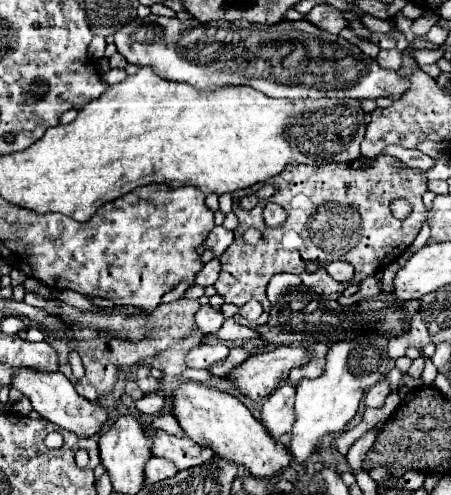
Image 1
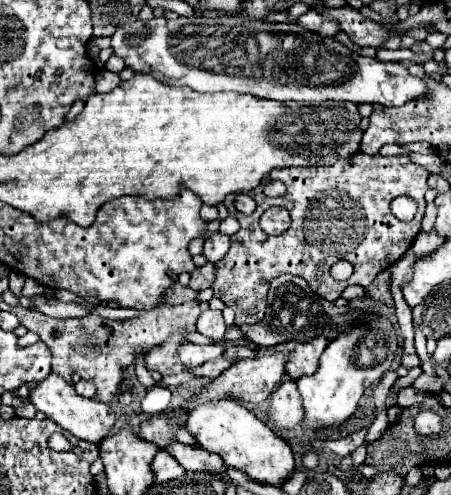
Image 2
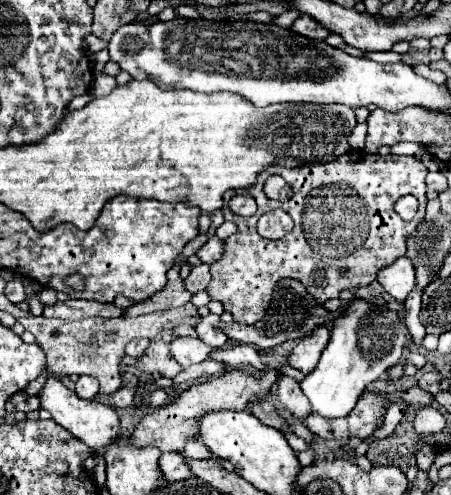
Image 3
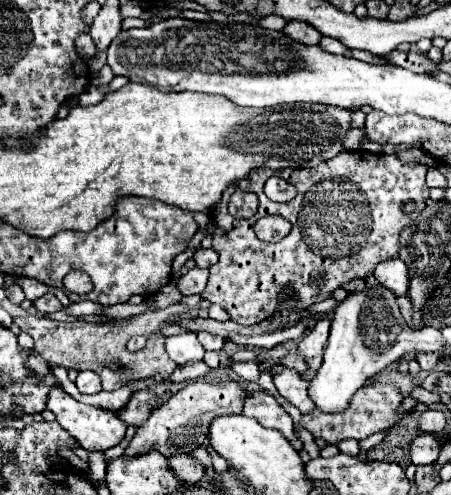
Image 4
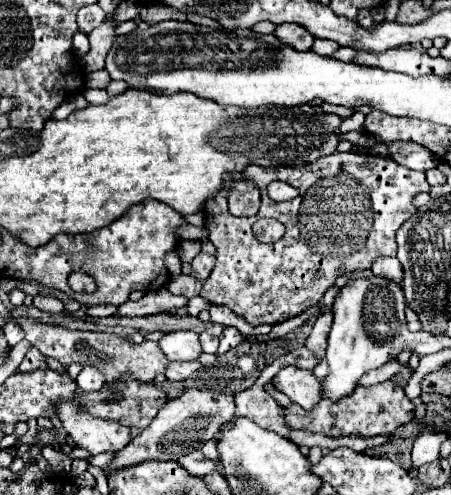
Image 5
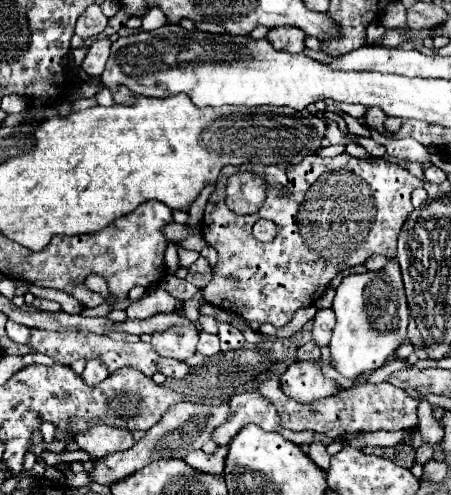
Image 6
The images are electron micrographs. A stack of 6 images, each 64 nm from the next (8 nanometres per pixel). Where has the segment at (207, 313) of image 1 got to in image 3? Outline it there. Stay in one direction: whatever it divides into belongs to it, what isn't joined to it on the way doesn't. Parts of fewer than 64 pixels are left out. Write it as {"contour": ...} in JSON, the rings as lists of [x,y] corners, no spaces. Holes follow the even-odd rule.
{"contour":[[[208,314],[204,316],[198,326],[196,326],[196,332],[198,332],[198,338],[208,344],[210,348],[222,348],[226,344],[226,336],[216,328],[216,324],[220,322],[220,316],[218,314]]]}

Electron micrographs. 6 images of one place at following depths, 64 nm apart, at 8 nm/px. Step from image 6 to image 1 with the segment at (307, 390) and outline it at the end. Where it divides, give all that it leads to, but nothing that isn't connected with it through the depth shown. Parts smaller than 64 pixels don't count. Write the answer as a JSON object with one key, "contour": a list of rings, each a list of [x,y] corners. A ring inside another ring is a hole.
{"contour":[[[284,382],[280,388],[270,394],[262,406],[262,424],[268,428],[268,432],[274,438],[280,438],[282,434],[292,430],[292,424],[296,420],[294,416],[294,394],[296,388],[288,382]]]}

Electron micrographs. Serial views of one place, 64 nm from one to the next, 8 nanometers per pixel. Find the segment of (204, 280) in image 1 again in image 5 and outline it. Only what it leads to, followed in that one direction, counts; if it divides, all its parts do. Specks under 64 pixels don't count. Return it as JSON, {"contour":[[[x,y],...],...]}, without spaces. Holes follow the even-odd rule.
{"contour":[[[172,276],[170,282],[166,284],[166,288],[172,292],[172,294],[180,294],[180,296],[186,296],[186,298],[192,298],[192,296],[198,296],[200,290],[202,290],[204,284],[200,284],[198,280],[194,280],[192,276]]]}

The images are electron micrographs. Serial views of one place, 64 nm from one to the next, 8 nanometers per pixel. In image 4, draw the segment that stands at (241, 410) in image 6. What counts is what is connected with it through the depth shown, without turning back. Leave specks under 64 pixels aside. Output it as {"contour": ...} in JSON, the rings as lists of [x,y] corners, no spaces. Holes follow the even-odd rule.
{"contour":[[[262,390],[248,392],[248,400],[244,400],[242,414],[250,416],[250,418],[256,418],[264,428],[274,428],[274,430],[282,432],[282,436],[286,440],[290,440],[290,444],[296,450],[302,450],[302,442],[294,436],[294,422],[292,422],[292,418],[266,392],[262,392]]]}

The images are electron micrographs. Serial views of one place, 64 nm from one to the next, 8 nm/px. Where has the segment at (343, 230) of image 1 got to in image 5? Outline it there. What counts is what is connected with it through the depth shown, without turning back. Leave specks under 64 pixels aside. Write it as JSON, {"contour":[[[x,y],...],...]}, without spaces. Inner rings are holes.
{"contour":[[[336,152],[330,156],[320,156],[316,160],[316,170],[312,168],[292,168],[292,166],[254,166],[244,168],[242,176],[256,182],[262,194],[260,212],[254,218],[236,218],[228,212],[226,196],[230,190],[230,176],[224,176],[224,188],[220,188],[220,196],[212,196],[208,204],[204,204],[204,228],[208,230],[208,240],[216,246],[216,264],[206,280],[200,296],[210,304],[228,306],[238,316],[246,318],[248,324],[280,324],[288,318],[294,318],[316,306],[324,292],[334,286],[336,278],[354,270],[370,268],[374,258],[378,256],[396,256],[396,230],[416,214],[412,204],[418,192],[428,192],[430,186],[424,178],[424,172],[414,172],[406,166],[400,166],[390,156],[376,154],[356,154],[356,152]],[[282,180],[290,186],[298,188],[298,196],[288,202],[274,202],[268,198],[266,188],[270,182]],[[258,218],[274,218],[284,224],[284,236],[274,244],[262,244],[252,234],[252,224]]]}

